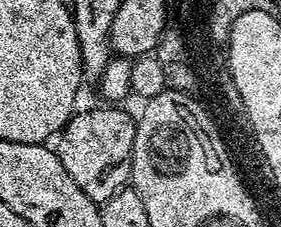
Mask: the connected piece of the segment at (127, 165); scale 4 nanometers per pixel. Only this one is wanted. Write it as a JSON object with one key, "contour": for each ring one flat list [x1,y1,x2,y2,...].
{"contour":[[121,107,105,108,109,109,82,108,74,112,55,141,55,152,63,167,67,167,67,175,79,183,83,195,98,203,111,199,111,195,130,184,137,130,134,114,124,113]]}

